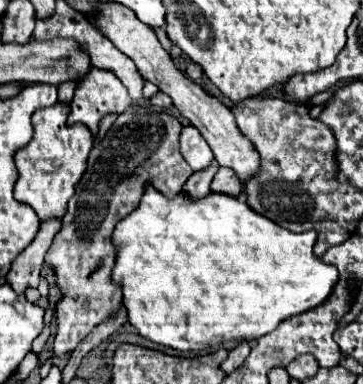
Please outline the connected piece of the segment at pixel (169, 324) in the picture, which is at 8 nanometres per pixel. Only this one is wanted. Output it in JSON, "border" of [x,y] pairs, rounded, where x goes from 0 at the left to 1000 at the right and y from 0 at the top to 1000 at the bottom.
{"border":[[[405,484],[383,542],[366,547],[350,568],[339,568],[311,604],[311,630],[322,641],[322,682],[317,682],[317,698],[311,698],[311,729],[322,729],[333,740],[339,792],[350,797],[355,839],[383,859],[388,875],[410,880],[427,896],[449,896],[449,901],[466,901],[466,906],[493,911],[493,917],[515,917],[515,911],[554,917],[554,911],[576,911],[576,901],[587,901],[592,891],[664,891],[664,885],[691,891],[691,885],[708,885],[708,880],[752,865],[780,833],[890,792],[906,776],[906,766],[917,760],[923,740],[934,734],[934,708],[928,708],[923,693],[895,688],[884,672],[868,667],[868,656],[862,656],[868,625],[873,625],[868,599],[829,604],[829,609],[796,604],[796,599],[763,589],[758,578],[747,578],[741,568],[697,552],[669,521],[658,526],[658,516],[642,516],[642,510],[625,510],[625,505],[576,505],[559,521],[532,521],[515,505],[493,505],[488,516],[466,521],[444,500],[433,500],[427,490]]]}

